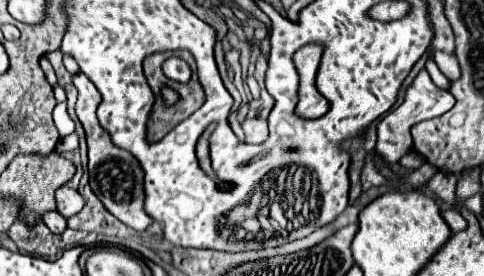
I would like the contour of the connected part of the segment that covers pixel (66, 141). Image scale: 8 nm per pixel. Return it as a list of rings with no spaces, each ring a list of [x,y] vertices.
[[[76,132],[74,134],[68,134],[68,136],[62,136],[58,140],[58,144],[55,146],[55,150],[58,152],[69,152],[78,149],[79,138]]]

